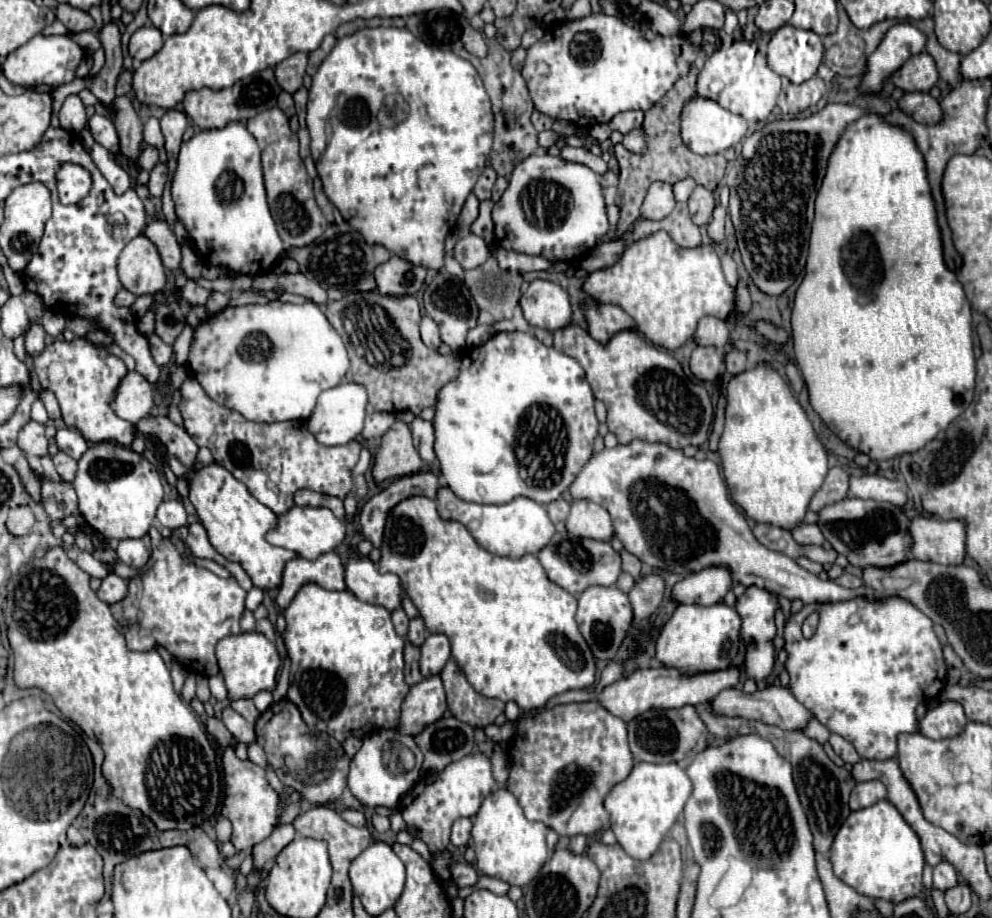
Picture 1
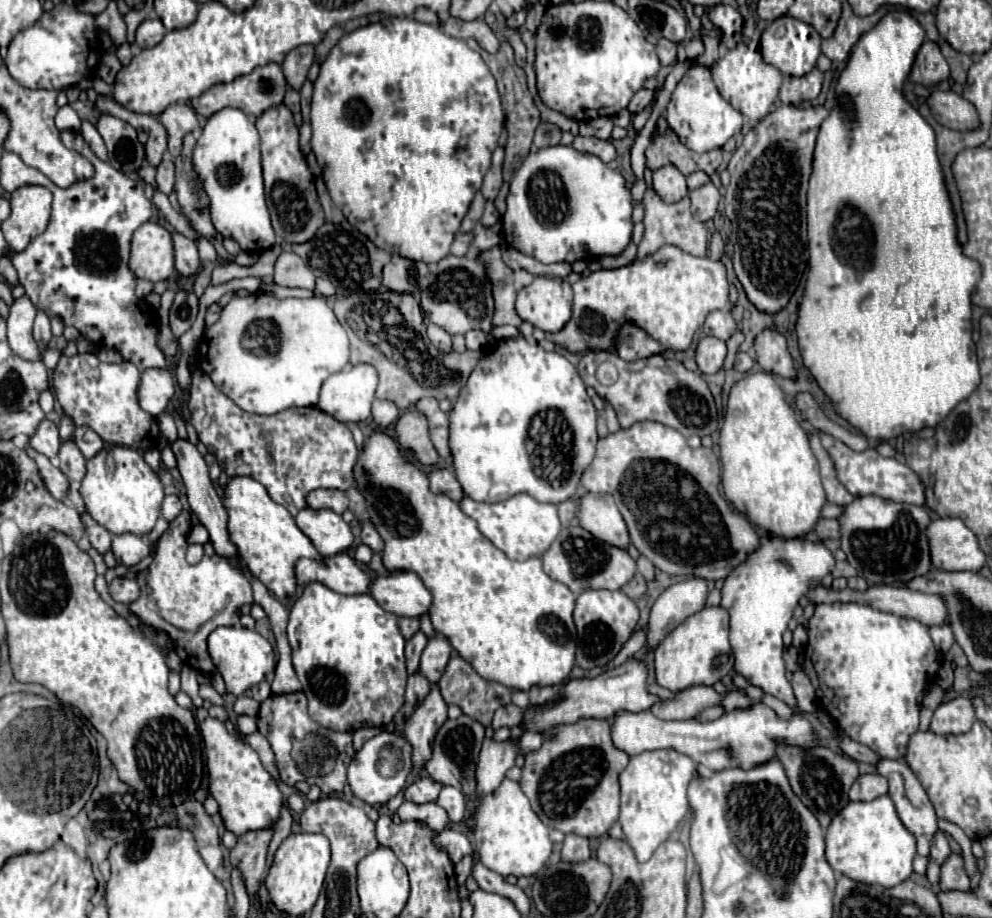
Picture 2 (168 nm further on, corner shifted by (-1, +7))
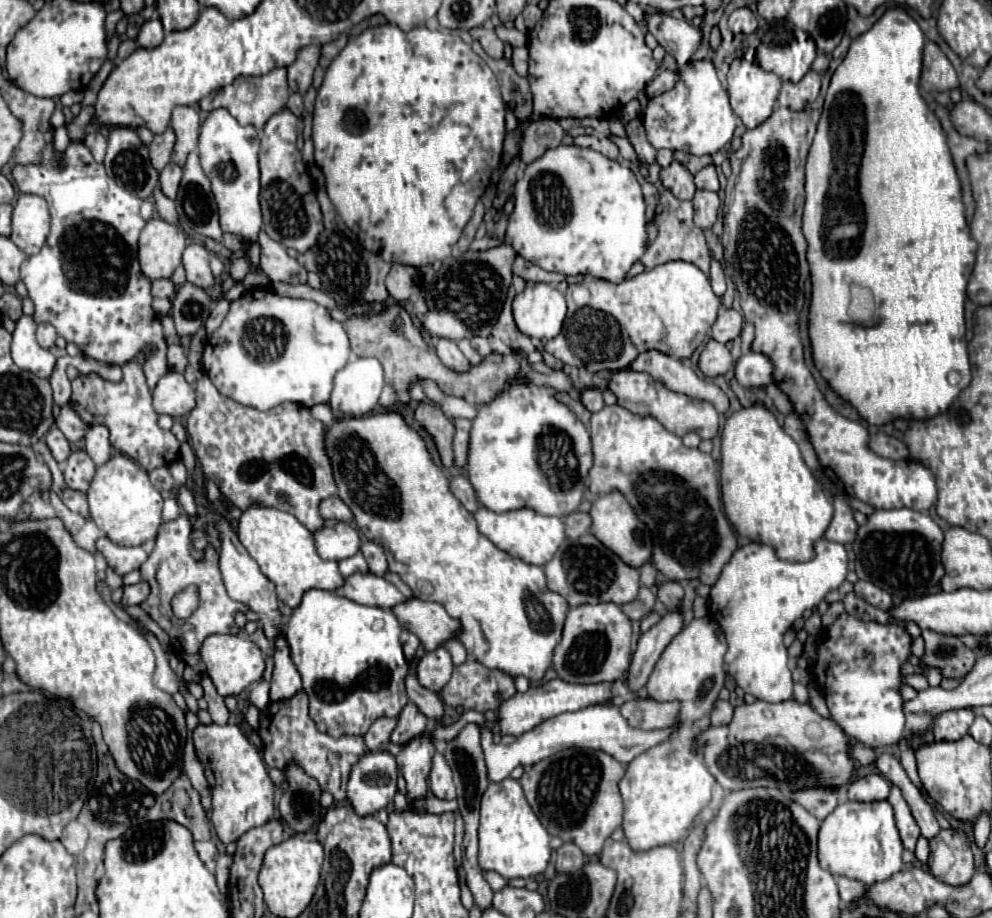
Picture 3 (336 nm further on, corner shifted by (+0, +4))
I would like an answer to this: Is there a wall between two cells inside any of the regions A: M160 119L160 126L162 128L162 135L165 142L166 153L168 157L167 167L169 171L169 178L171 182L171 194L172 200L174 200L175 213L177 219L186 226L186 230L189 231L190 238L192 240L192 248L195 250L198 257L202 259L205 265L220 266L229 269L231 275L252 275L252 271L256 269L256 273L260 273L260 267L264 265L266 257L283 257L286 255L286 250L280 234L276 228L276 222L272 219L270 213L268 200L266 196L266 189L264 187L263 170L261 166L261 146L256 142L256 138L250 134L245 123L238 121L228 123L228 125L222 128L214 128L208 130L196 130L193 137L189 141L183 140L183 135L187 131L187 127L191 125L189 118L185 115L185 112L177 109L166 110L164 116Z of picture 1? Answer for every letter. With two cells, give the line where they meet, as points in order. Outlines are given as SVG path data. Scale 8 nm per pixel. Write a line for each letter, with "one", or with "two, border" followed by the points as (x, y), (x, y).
A: two, border (184, 141), (179, 148), (176, 167), (170, 179)

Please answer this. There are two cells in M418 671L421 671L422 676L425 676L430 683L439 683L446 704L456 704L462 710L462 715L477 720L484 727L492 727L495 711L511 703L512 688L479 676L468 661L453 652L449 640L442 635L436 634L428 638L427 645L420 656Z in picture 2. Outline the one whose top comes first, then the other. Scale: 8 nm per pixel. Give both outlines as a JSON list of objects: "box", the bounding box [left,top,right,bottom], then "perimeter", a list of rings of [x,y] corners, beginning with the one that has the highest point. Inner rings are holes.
[{"box":[418,634,453,683],"perimeter":[[[439,634],[431,636],[420,656],[418,671],[421,671],[422,676],[430,683],[438,683],[453,653],[447,638]]]},{"box":[438,653,512,727],"perimeter":[[[455,653],[448,660],[445,671],[438,683],[446,704],[456,704],[462,710],[462,715],[477,720],[484,727],[492,727],[495,711],[511,703],[512,699],[512,688],[507,688],[504,684],[485,680],[485,677],[479,676],[476,669],[473,669],[468,661],[463,660]]]}]

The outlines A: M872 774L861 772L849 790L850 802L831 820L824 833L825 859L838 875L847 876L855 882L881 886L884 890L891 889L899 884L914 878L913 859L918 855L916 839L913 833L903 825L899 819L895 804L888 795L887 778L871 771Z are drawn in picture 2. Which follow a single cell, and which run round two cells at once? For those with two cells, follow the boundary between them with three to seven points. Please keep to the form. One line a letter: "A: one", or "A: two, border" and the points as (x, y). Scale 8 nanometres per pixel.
A: two, border (887, 795), (879, 795), (870, 801), (850, 801)

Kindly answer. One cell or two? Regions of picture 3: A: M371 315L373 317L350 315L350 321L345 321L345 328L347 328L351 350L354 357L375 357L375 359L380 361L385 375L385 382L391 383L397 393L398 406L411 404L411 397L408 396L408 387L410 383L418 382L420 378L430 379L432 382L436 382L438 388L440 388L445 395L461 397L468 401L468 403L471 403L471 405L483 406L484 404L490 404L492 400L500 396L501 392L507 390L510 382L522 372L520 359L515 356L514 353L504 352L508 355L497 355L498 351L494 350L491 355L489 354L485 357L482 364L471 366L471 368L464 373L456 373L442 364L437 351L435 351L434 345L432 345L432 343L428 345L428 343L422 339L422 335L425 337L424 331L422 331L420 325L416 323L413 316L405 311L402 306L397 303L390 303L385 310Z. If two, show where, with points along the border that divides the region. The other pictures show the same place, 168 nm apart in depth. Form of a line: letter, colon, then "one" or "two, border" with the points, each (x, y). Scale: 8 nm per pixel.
A: one

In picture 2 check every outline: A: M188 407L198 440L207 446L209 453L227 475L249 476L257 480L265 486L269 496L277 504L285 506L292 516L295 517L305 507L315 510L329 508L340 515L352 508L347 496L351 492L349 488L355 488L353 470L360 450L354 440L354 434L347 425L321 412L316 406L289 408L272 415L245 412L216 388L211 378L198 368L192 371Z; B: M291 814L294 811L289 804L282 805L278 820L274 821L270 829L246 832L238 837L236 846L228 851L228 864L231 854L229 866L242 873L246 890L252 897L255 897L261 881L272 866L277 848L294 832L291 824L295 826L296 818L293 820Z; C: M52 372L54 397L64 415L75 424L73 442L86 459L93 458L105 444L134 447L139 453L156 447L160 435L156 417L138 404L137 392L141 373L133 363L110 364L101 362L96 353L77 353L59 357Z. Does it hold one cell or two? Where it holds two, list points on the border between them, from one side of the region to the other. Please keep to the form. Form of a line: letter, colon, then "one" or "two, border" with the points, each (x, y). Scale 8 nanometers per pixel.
A: two, border (348, 492), (340, 488), (312, 489), (305, 497), (307, 506)
B: two, border (271, 827), (273, 830), (272, 836), (265, 855), (265, 865), (268, 868)
C: two, border (76, 427), (78, 425), (88, 425), (105, 443)

